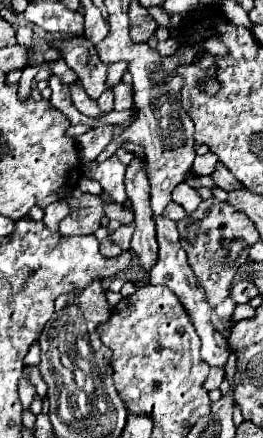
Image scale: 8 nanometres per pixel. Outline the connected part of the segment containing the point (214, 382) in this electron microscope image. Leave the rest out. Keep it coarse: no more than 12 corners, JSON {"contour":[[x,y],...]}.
{"contour":[[210,368],[204,380],[204,390],[220,388],[224,370]]}

